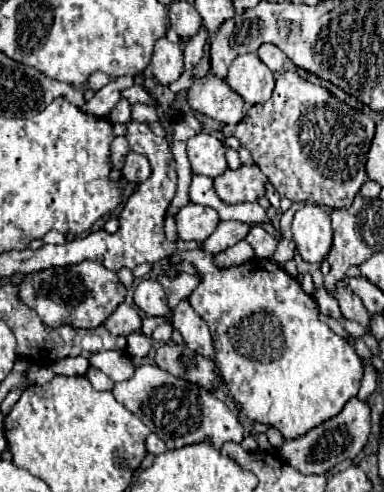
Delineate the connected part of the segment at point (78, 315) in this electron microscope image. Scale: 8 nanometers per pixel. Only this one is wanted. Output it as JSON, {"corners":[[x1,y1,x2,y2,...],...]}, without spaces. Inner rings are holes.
{"corners":[[84,260,74,266,48,268,36,274,24,276,20,284,20,298,26,302,42,322,50,328,70,324,74,328,96,328,106,322,106,318,116,310,120,302,124,302,126,288,118,280,116,272,106,270,100,262]]}

